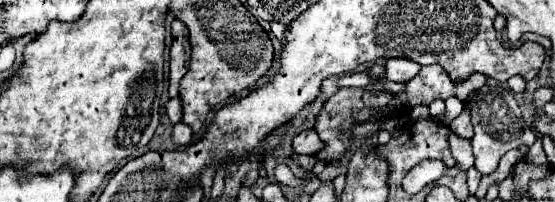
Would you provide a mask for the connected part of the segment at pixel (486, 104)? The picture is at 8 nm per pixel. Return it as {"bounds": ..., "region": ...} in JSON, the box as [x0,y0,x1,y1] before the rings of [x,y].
{"bounds":[465,84,535,174],"region":[[[485,84],[481,90],[471,92],[465,100],[465,108],[471,112],[471,120],[475,128],[475,136],[471,142],[473,142],[473,154],[475,154],[475,168],[481,174],[491,174],[507,150],[513,150],[521,144],[531,146],[535,142],[535,134],[531,128],[525,126],[517,100],[503,98],[501,90],[495,86]]]}

